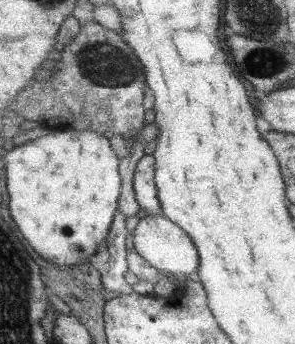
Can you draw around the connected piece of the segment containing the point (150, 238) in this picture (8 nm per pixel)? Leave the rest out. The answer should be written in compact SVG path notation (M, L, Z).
M164 213L150 214L139 220L134 232L134 248L143 258L164 274L178 279L178 286L184 286L190 280L184 277L190 273L198 273L200 258L198 248L192 238L179 225L168 219Z

